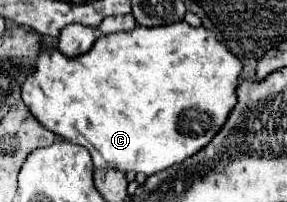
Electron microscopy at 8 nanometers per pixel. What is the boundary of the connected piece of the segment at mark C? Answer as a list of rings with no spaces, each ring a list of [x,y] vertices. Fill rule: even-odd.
[[[185,21],[173,23],[173,25],[165,25],[165,27],[135,27],[133,31],[123,31],[123,33],[115,33],[115,35],[103,35],[95,41],[95,45],[91,47],[89,53],[79,55],[79,57],[65,57],[61,51],[41,51],[39,59],[37,59],[37,73],[31,75],[25,83],[23,83],[23,91],[21,97],[25,101],[25,105],[29,107],[29,111],[33,113],[33,117],[47,127],[49,131],[53,131],[55,135],[71,141],[71,143],[79,143],[83,147],[89,149],[91,157],[93,157],[93,165],[95,169],[119,169],[123,173],[127,171],[135,171],[135,173],[143,173],[143,175],[153,175],[159,173],[167,167],[179,165],[185,159],[193,157],[195,153],[199,153],[217,133],[219,129],[225,125],[227,115],[233,111],[233,107],[237,105],[237,95],[235,89],[239,85],[239,75],[243,71],[243,63],[223,45],[217,41],[217,37],[205,29],[205,27],[191,27]]]

